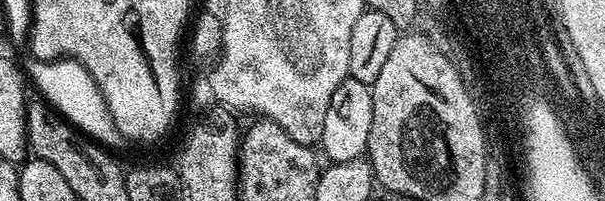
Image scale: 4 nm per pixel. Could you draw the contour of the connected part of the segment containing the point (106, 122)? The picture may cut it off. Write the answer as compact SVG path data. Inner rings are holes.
M32 59L29 62L28 69L26 68L29 80L31 77L37 89L44 95L43 100L63 119L107 150L117 151L116 149L127 146L128 141L117 129L99 86L82 65L74 59Z

